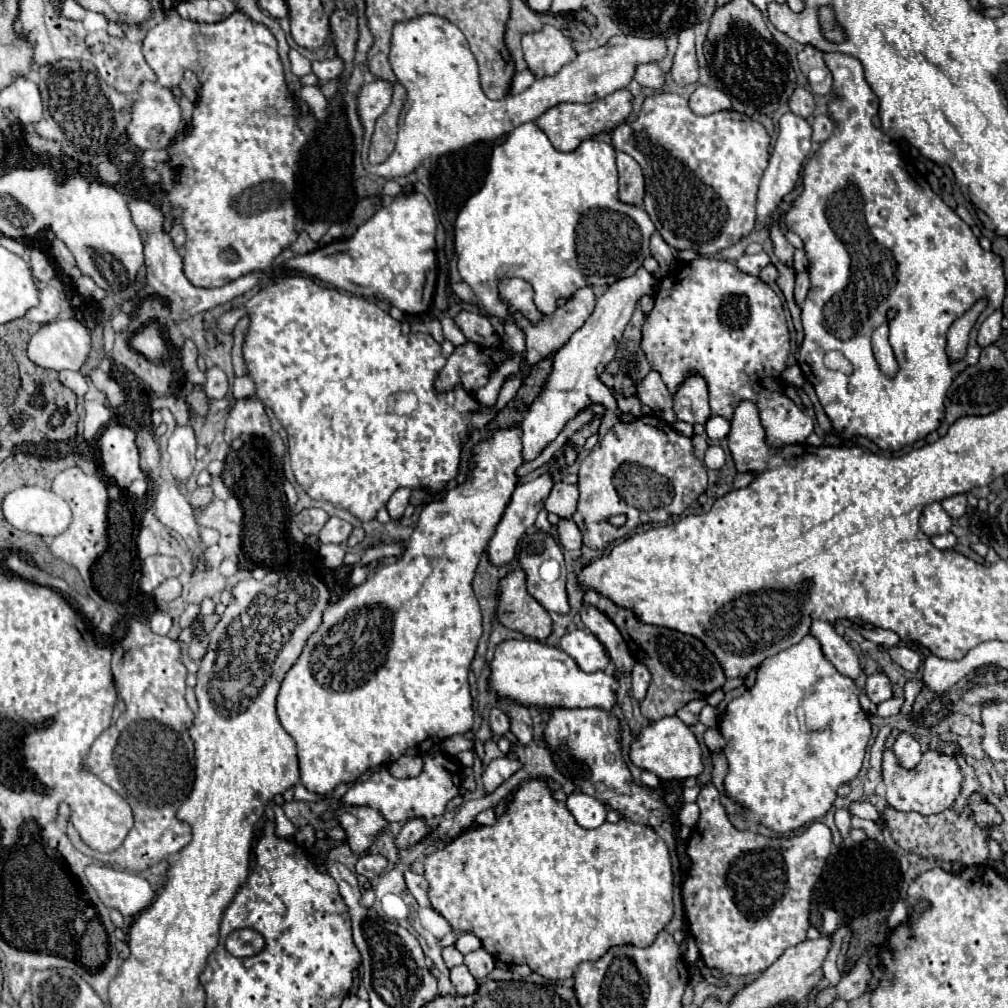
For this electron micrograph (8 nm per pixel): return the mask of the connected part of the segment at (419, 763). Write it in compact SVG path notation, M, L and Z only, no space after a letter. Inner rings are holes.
M402 756L392 766L388 766L390 774L396 778L414 778L422 772L422 768L424 768L422 756Z

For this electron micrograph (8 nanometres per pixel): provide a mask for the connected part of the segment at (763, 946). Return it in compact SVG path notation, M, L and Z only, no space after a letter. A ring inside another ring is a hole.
M714 784L702 786L696 802L700 806L700 820L688 842L692 868L682 888L690 932L696 938L696 946L708 968L720 968L736 978L762 972L780 958L786 948L806 940L812 890L832 852L832 832L822 822L812 822L806 832L792 838L768 838L748 830L736 830L720 804L720 792Z

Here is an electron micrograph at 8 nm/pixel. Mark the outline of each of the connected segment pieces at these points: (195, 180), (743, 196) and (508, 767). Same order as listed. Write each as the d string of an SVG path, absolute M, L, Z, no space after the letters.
M238 10L222 20L222 22L216 22L216 24L198 24L198 22L188 22L180 16L166 16L164 22L160 22L158 26L154 26L144 44L142 44L142 52L146 56L146 62L148 66L154 70L156 74L157 82L166 86L167 88L174 88L181 82L183 72L185 70L192 70L196 76L198 76L198 82L200 82L200 100L196 102L194 106L194 114L192 114L192 122L188 126L188 132L186 136L178 136L170 146L168 146L168 166L170 162L182 162L180 168L174 170L174 178L172 178L172 186L170 186L170 176L160 176L160 184L166 192L166 200L172 208L180 208L182 210L182 216L180 216L180 224L184 226L186 230L186 252L184 252L184 274L186 278L194 284L194 286L200 286L200 288L218 288L218 286L224 286L244 274L250 274L250 272L256 272L256 270L266 270L272 266L274 258L286 250L296 238L298 238L298 232L296 232L296 220L298 220L298 208L294 204L294 188L296 188L296 176L298 176L298 170L300 170L300 158L302 158L302 150L308 142L308 138L304 136L304 132L300 130L298 126L298 110L296 110L296 104L294 104L294 98L286 86L286 80L284 80L284 68L282 68L282 62L280 62L280 56L278 56L278 42L276 38L270 34L270 30L262 24L256 24L252 22L248 16L240 14Z
M656 92L644 100L638 118L632 124L622 122L612 128L610 138L616 150L630 154L644 170L644 210L652 218L660 236L674 250L694 250L700 256L712 256L754 230L758 182L770 158L770 136L760 122L734 110L696 116L686 98L672 92Z
M504 756L504 758L492 760L492 762L486 766L484 774L482 774L486 792L488 792L488 794L494 792L504 780L508 780L508 778L510 778L514 772L518 772L520 768L522 768L522 764L520 764L520 760L516 760L516 758Z

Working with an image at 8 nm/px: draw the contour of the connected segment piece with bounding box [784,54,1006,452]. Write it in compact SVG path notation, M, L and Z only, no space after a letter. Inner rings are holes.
M824 54L824 60L834 76L834 98L830 102L834 132L808 160L804 168L806 178L802 174L804 192L792 202L784 216L786 228L802 238L810 260L808 272L812 286L806 296L806 306L804 302L800 306L804 340L798 352L798 364L804 378L814 386L836 434L842 438L858 434L870 438L878 448L894 452L926 438L928 432L936 430L944 420L946 392L964 368L978 364L982 348L976 342L976 332L980 324L1002 306L1006 280L1002 260L994 252L982 250L970 226L932 192L926 178L902 160L898 146L872 124L872 116L878 112L878 98L864 78L862 64L846 54ZM980 298L984 298L988 306L970 332L966 358L952 364L946 356L946 332L952 322ZM890 308L896 310L894 318L888 318ZM884 322L890 328L890 346L900 366L896 378L884 376L872 354L870 336ZM828 350L840 350L854 364L854 374L846 376L828 370L822 364Z

